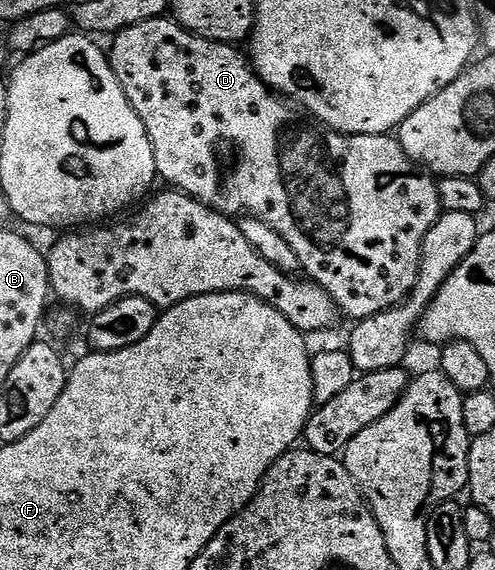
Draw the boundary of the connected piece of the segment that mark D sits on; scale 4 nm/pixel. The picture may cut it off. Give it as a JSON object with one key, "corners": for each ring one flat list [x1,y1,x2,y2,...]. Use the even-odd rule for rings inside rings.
{"corners":[[159,18,140,22,113,37,114,45,108,48,110,65,140,122,144,122,144,130,148,134,148,142,152,142,152,154,156,158,156,170,161,179,166,179,171,189,185,192,193,200,199,200,204,206,215,208,217,212,231,218,241,217,243,214,257,216,288,246,292,246,296,258,300,258,302,272,309,279,321,286,330,295,332,302,336,302,339,313,343,317,351,316,351,321,357,322,386,312,397,304,403,303,416,286,416,278,420,270,420,246,424,242,424,234,432,230,443,210,438,197,438,185,429,175,416,170,413,160,404,154,402,145,393,135,385,136,344,136,340,132,332,132,329,128,317,123,305,124,297,116,295,109,288,106,287,101,276,94,271,94,269,88,257,72,253,64,245,55,238,53,239,49,233,44,221,44,215,40,205,40,195,32,187,32,177,20,173,18]]}

